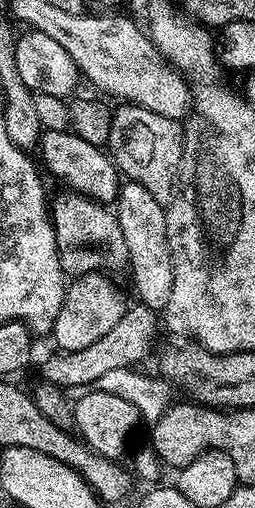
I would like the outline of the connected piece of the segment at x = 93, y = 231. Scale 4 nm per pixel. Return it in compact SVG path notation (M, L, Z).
M64 189L57 199L51 200L50 214L65 276L79 277L101 269L108 273L117 273L116 271L123 272L127 268L126 237L122 237L116 212L111 206L98 203L77 191Z

